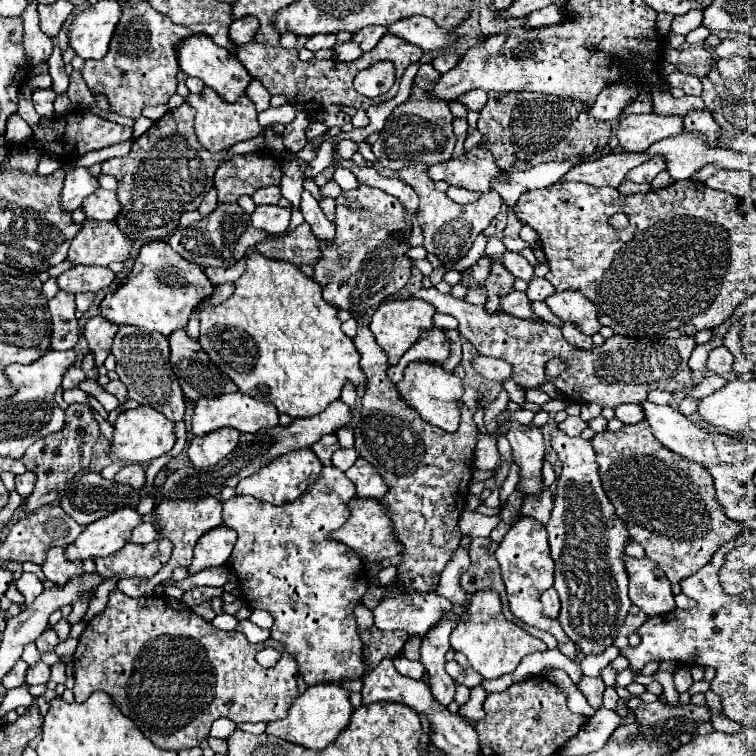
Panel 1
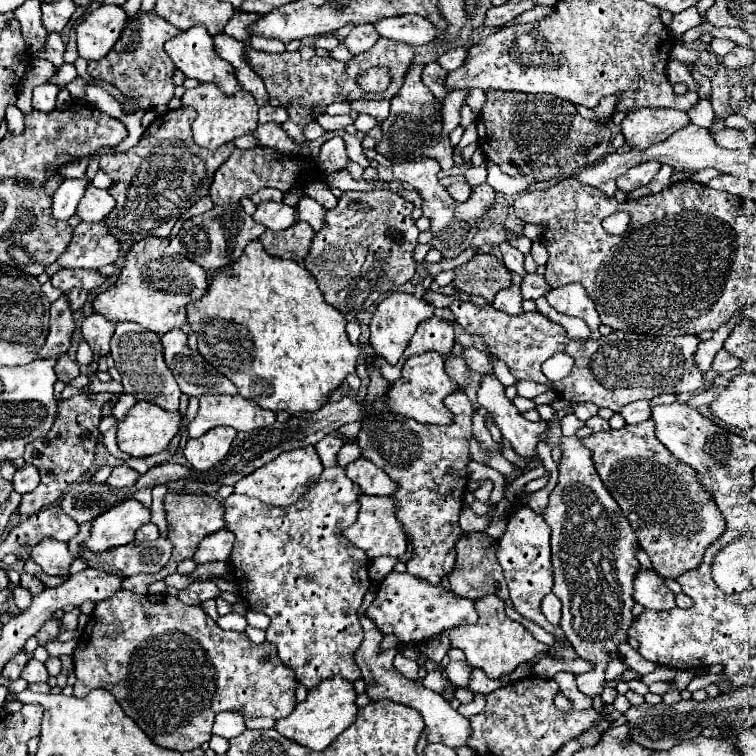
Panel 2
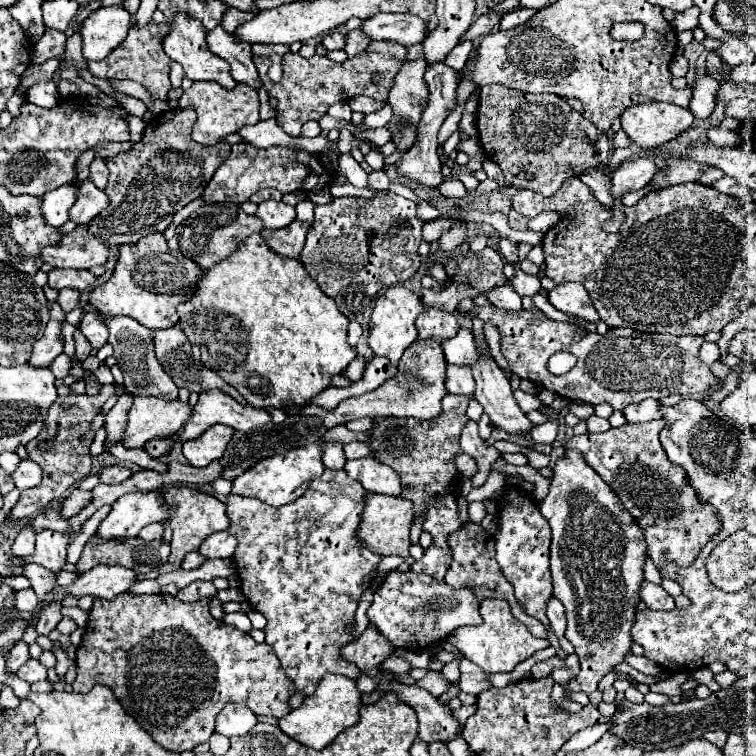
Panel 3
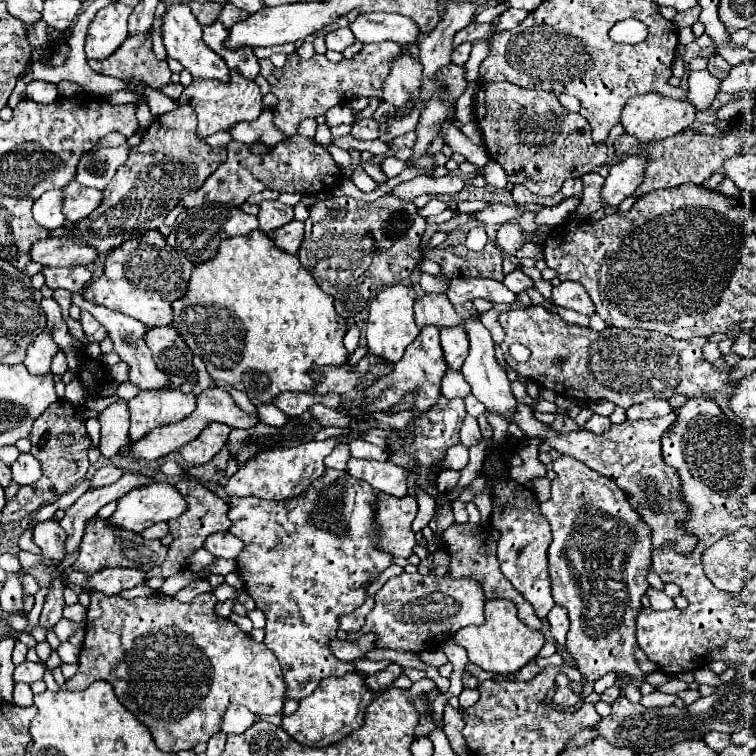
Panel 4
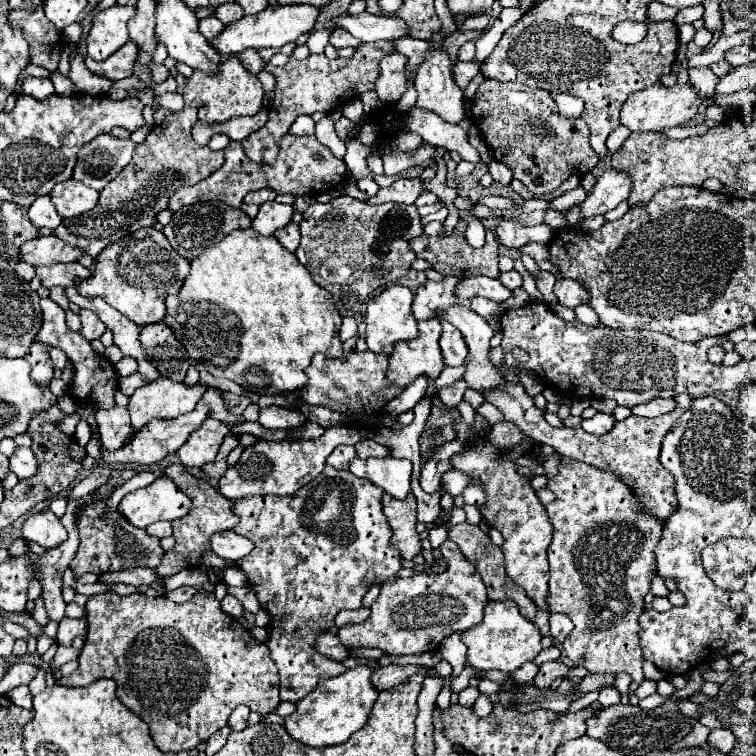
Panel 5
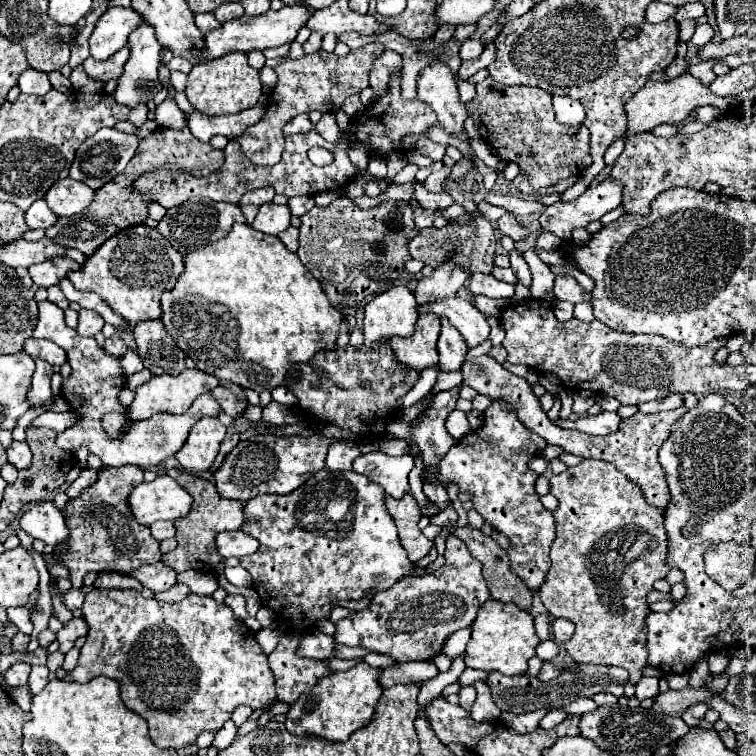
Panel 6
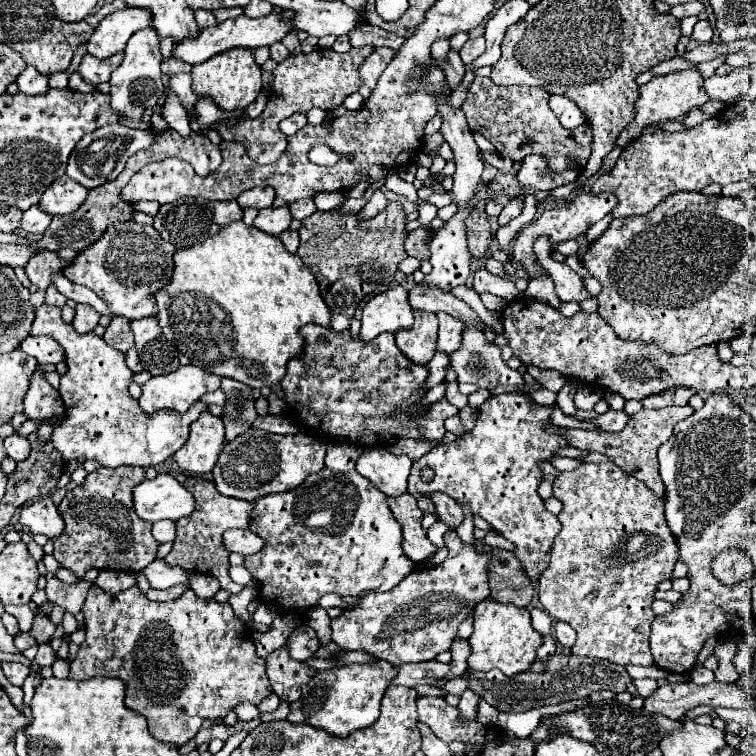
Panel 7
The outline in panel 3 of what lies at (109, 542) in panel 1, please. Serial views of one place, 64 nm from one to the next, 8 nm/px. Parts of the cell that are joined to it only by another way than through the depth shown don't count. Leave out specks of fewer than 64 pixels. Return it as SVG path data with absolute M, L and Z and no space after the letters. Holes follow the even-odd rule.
M156 490L126 494L112 504L110 514L98 524L96 536L100 540L134 538L144 526L164 522L170 514L172 510L164 502L164 496Z

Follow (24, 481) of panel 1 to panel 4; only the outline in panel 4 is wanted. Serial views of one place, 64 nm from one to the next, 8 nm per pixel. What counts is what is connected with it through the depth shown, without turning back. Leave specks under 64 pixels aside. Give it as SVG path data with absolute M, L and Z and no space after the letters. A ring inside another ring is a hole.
M20 454L20 458L12 464L12 476L14 476L14 482L18 486L28 486L28 484L34 484L40 476L42 476L42 470L40 470L40 462L32 456L32 454Z

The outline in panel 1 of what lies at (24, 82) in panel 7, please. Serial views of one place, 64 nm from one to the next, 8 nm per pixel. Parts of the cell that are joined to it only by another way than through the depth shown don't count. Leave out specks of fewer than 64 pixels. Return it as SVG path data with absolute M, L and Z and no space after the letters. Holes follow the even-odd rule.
M48 88L48 90L36 90L32 94L32 102L34 102L36 112L42 114L42 116L52 116L54 114L54 108L52 108L54 98L56 98L56 94L54 94L52 88Z

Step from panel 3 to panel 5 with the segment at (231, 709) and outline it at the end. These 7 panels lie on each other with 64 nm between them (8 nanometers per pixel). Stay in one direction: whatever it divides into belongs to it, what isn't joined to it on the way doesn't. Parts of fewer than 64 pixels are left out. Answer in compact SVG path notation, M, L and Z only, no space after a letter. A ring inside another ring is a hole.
M244 706L234 708L234 712L228 718L228 726L232 730L244 730L248 726L248 716L250 716L250 710L248 708L244 708Z

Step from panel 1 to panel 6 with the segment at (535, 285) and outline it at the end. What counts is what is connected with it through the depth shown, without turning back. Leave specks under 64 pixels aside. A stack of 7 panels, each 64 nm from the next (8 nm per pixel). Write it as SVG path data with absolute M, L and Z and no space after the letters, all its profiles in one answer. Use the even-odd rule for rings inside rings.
M494 266L492 276L494 276L494 278L498 278L498 280L502 280L502 282L514 284L514 286L518 284L518 278L516 278L516 274L514 274L514 270L512 270L512 268L498 268L498 266Z

